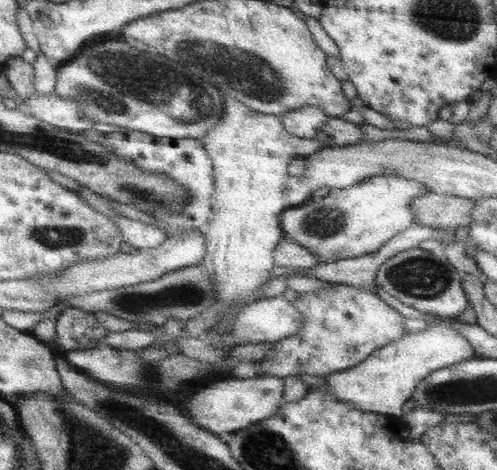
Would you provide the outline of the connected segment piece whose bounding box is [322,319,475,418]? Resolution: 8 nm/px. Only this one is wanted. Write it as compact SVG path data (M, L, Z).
M458 319L440 323L428 322L428 327L425 330L402 335L400 339L385 344L382 348L374 351L366 360L360 361L356 366L326 375L327 390L322 390L322 392L326 396L334 396L334 400L340 400L342 404L359 408L364 412L376 412L391 418L402 418L402 406L412 398L414 389L420 380L430 376L436 370L470 360L475 356L473 346L458 329L453 327L453 321L458 321Z

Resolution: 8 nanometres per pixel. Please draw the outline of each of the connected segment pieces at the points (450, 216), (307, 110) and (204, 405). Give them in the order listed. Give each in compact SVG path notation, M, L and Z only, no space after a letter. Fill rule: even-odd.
M428 192L426 195L415 198L411 204L411 209L417 216L418 225L429 226L433 229L451 230L472 224L472 211L475 209L475 199Z
M306 105L283 116L285 129L300 138L314 139L329 119L320 107Z
M256 375L246 379L224 378L199 388L184 401L182 410L194 425L216 437L225 432L234 434L278 413L278 408L283 403L284 382L283 377L270 375Z

